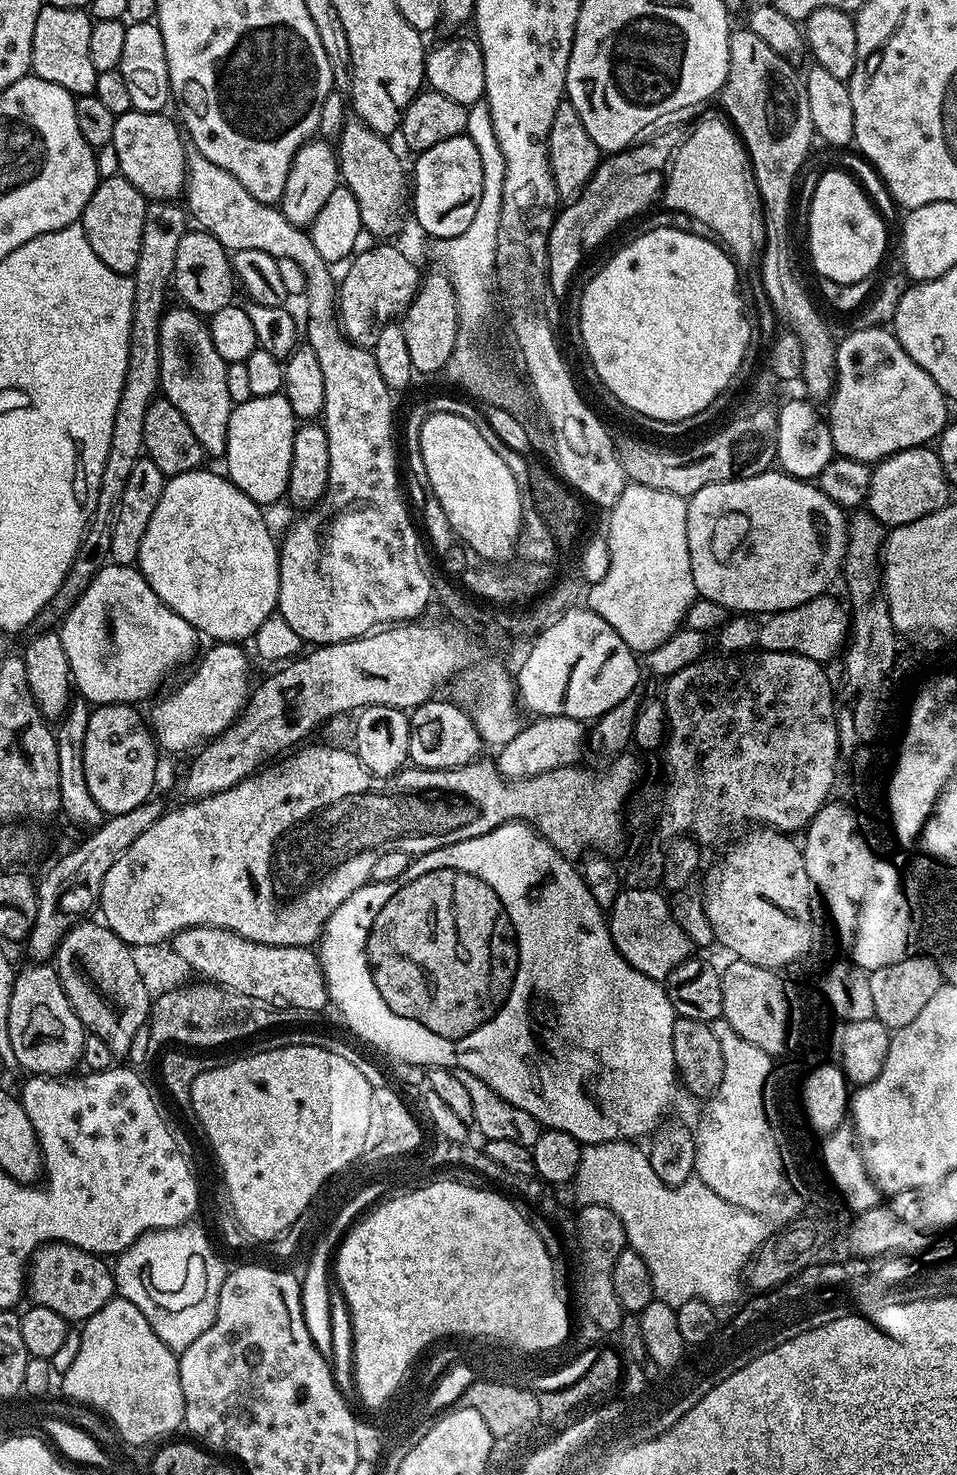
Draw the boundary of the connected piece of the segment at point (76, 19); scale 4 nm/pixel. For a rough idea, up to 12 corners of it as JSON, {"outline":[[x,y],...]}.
{"outline":[[41,7],[31,71],[91,96],[91,15]]}

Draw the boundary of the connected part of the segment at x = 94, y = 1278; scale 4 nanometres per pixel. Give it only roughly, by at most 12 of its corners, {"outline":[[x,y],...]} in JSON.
{"outline":[[52,1241],[32,1253],[30,1300],[83,1322],[115,1295],[103,1259]]}

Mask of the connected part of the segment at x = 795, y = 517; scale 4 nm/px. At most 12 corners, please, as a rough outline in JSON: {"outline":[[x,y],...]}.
{"outline":[[783,470],[686,500],[692,587],[736,614],[823,597],[849,517]]}

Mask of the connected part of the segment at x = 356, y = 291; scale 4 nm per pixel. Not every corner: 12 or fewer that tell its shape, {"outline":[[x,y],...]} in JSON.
{"outline":[[392,242],[357,251],[338,284],[340,331],[371,349],[422,272]]}

